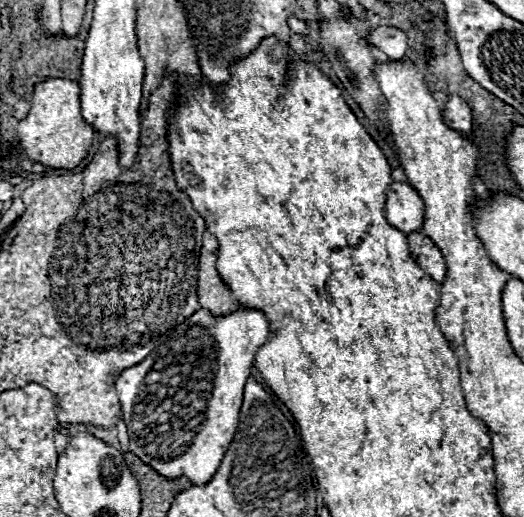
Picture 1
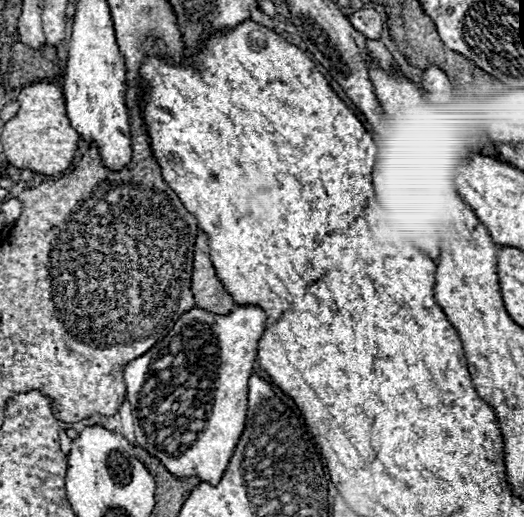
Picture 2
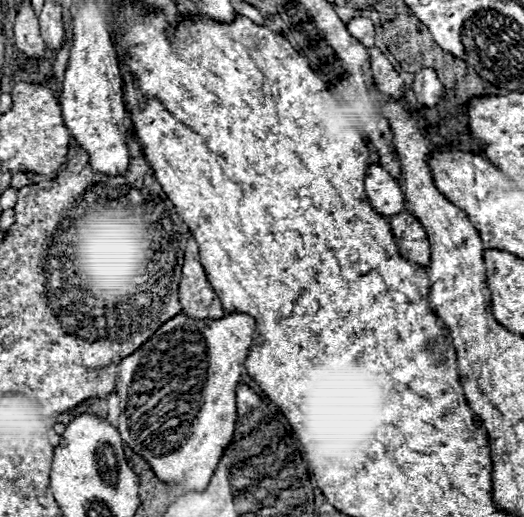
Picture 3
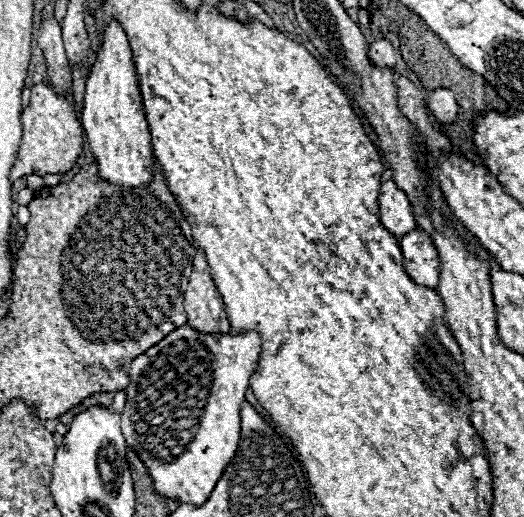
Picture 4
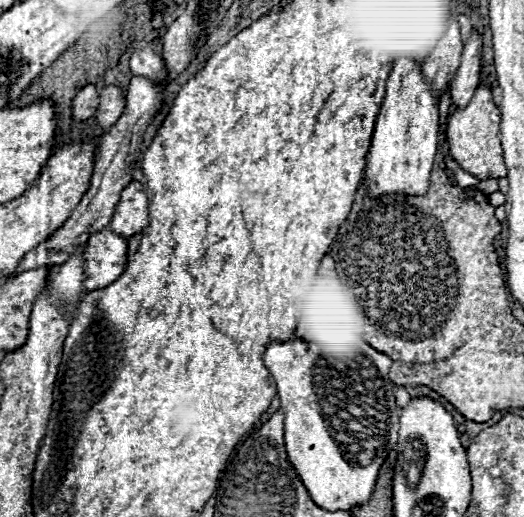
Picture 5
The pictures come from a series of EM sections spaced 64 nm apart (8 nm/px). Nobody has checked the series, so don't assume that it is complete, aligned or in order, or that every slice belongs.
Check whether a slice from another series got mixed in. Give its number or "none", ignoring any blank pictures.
none

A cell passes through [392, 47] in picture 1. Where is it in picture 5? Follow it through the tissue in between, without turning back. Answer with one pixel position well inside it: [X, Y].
[143, 62]

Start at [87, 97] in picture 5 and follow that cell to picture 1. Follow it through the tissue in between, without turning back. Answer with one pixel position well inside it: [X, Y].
[457, 114]

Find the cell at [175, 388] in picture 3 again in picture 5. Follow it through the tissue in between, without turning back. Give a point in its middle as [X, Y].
[339, 409]

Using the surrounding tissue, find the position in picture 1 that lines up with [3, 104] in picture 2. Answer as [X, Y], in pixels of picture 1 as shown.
[18, 99]

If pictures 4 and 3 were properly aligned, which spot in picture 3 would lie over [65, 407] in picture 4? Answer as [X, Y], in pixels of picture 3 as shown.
[60, 405]

